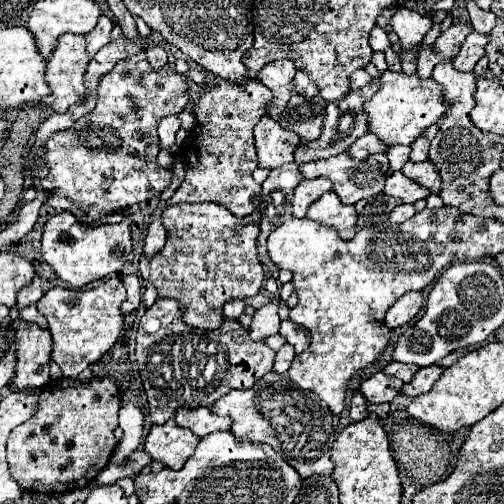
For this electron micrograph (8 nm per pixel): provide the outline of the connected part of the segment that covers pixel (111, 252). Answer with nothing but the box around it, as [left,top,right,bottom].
[42,212,132,288]

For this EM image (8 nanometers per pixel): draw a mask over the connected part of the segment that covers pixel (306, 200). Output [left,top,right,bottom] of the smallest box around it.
[292,178,332,218]

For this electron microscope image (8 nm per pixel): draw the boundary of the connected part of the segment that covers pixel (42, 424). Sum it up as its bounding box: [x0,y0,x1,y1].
[8,378,120,492]

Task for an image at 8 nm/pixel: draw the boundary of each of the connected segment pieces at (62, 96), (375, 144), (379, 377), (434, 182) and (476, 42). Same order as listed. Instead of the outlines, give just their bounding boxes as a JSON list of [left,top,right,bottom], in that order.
[[46,34,92,112],[348,132,390,160],[360,372,404,404],[402,160,440,194],[454,32,490,72]]

